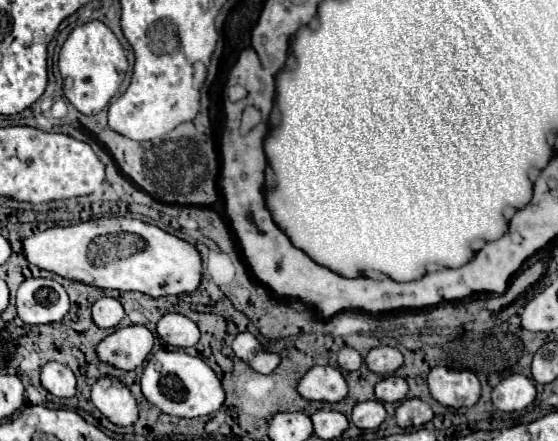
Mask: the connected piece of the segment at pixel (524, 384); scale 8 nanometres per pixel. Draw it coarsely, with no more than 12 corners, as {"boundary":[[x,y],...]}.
{"boundary":[[524,375],[502,379],[492,391],[500,411],[520,411],[536,399]]}

